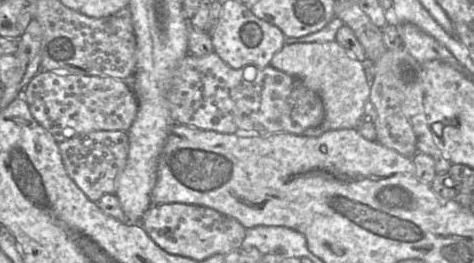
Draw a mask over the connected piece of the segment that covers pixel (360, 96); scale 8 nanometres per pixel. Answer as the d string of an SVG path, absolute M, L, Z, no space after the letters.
M336 41L285 44L274 54L270 65L300 79L322 101L324 108L323 122L317 127L306 129L302 135L319 137L330 130L356 128L363 113L364 105L370 96L365 63L355 59Z

